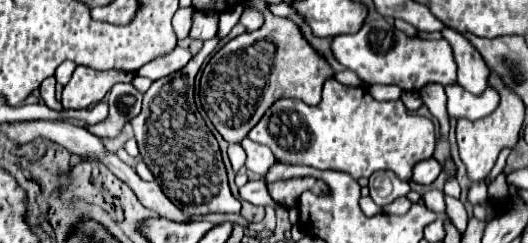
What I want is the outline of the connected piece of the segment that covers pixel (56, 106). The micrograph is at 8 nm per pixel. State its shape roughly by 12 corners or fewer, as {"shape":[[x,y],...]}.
{"shape":[[55,78],[43,80],[39,90],[47,106],[63,110],[62,104],[55,100]]}

